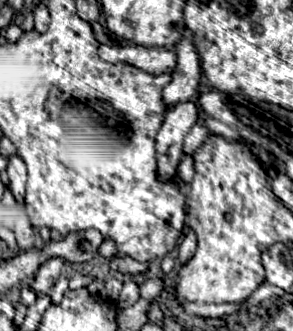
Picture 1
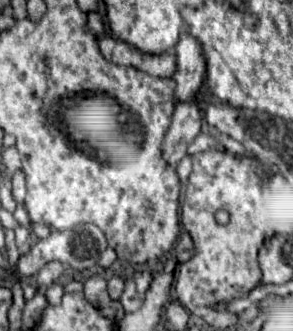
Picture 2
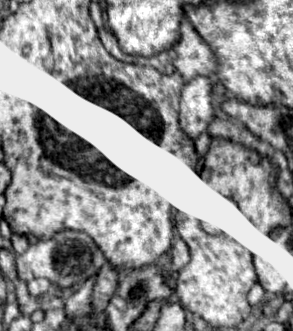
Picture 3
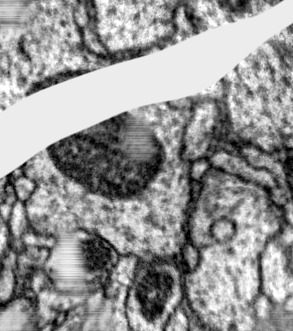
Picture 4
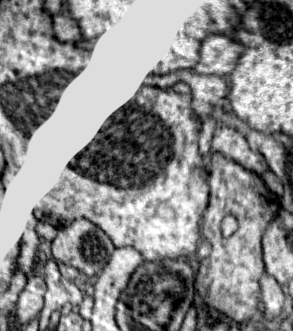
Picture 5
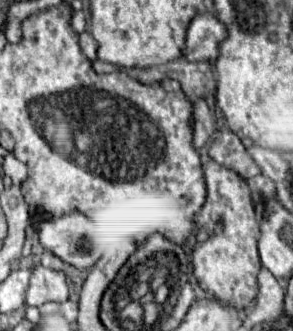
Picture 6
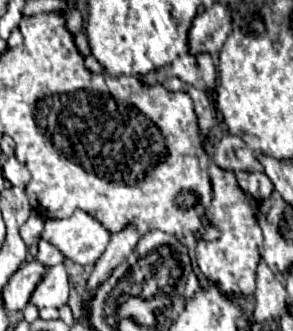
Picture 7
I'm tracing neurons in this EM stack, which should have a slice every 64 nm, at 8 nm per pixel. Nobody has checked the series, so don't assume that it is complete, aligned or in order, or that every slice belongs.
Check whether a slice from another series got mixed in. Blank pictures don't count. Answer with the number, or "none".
none

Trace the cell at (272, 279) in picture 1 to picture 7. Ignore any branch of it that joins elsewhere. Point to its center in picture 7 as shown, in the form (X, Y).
(286, 241)

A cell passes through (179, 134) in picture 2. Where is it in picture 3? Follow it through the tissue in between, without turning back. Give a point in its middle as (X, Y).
(197, 113)

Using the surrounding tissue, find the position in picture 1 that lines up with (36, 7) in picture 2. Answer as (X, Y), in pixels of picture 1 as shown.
(43, 15)

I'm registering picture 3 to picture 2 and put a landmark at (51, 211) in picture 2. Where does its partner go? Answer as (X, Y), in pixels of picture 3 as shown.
(32, 223)

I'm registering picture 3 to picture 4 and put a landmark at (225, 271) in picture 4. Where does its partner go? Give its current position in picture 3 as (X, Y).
(220, 262)

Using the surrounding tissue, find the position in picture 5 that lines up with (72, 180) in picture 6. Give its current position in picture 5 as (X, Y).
(80, 189)

